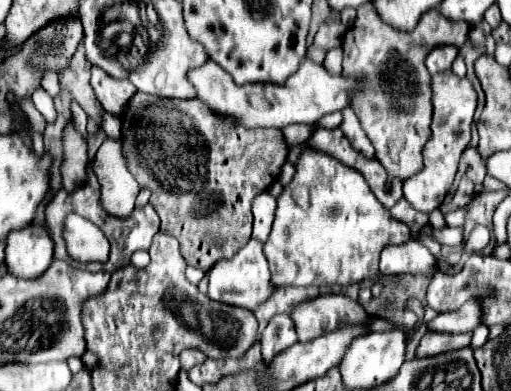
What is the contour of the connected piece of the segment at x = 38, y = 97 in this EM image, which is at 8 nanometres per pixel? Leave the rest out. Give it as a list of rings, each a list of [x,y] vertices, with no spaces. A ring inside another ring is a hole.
[[[39,88],[39,90],[35,90],[35,94],[33,94],[33,104],[35,104],[35,108],[43,114],[43,118],[47,120],[47,122],[53,122],[55,120],[55,108],[53,108],[53,98],[43,90],[43,88]]]

